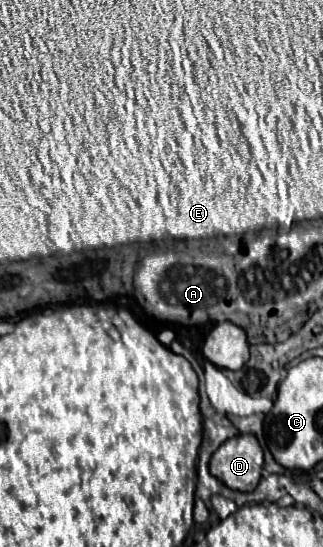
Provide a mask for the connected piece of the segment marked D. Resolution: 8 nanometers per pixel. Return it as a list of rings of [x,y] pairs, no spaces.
[[[238,435],[224,441],[210,459],[210,473],[226,487],[254,491],[262,473],[262,449],[254,435]]]

